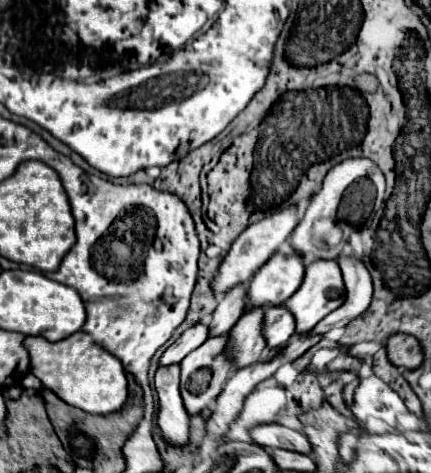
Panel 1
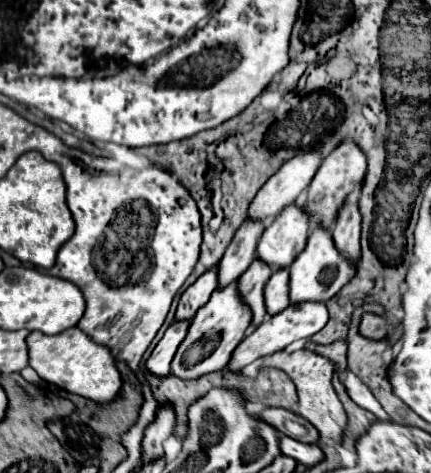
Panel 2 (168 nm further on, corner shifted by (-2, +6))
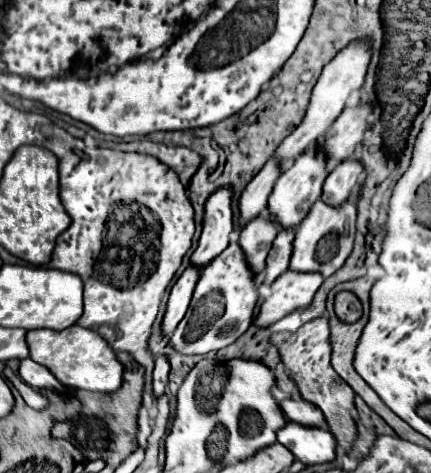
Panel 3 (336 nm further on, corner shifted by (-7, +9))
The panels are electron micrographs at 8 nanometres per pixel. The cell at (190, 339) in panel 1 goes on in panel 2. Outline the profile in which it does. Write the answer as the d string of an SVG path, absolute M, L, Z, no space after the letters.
M209 267L201 277L195 279L193 285L189 285L181 293L175 317L191 319L195 315L195 309L199 309L199 305L203 305L203 301L207 301L207 297L211 295L211 289L215 289L215 285L217 285L217 267Z

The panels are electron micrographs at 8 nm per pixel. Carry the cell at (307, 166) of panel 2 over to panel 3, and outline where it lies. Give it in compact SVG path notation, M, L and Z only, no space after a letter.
M356 42L356 44L346 46L342 52L338 52L336 58L330 64L324 66L324 70L322 70L322 74L320 74L320 78L314 86L306 118L276 150L276 158L280 158L282 170L286 170L288 166L292 166L292 162L296 162L296 154L300 154L300 150L308 150L308 146L314 146L328 132L328 126L332 126L332 122L346 108L346 104L350 100L350 94L364 86L364 76L366 76L368 64L370 64L368 44L366 42Z

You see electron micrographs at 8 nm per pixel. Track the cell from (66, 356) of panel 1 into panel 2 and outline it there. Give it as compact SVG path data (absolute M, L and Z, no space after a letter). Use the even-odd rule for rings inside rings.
M71 327L59 335L45 335L39 331L31 331L27 337L27 345L29 345L29 365L47 383L53 383L69 393L81 395L95 403L107 403L115 399L115 395L121 389L121 375L115 367L111 351L105 345L91 341L91 337L87 337L79 327ZM75 369L79 369L79 373L73 373Z

